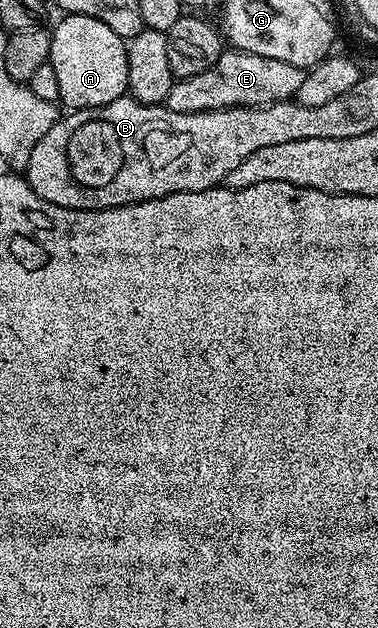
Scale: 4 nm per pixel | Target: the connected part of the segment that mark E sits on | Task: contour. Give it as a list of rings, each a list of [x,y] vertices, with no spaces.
[[[226,49],[212,69],[204,69],[204,73],[196,73],[196,77],[174,82],[164,106],[172,113],[200,113],[229,107],[260,107],[267,103],[280,103],[297,96],[300,81],[304,81],[305,76],[303,68],[288,61]]]

